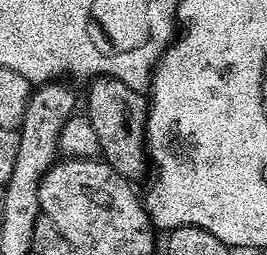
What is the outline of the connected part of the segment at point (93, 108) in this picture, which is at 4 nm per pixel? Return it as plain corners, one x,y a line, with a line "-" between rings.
100,76
90,83
91,86
87,90
87,107
85,107
85,113
89,124
93,124
93,132
97,132
97,144
99,145
99,154
101,155
102,161
108,162
111,167
120,174
123,178
128,180
136,180
143,174
143,169
148,169
149,166
149,155
147,152
147,116
149,113
149,102
146,97
140,91
129,88
129,84
121,84
121,80
116,78
108,78
106,76

